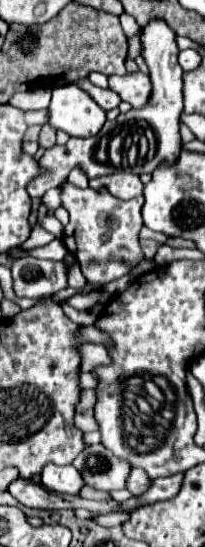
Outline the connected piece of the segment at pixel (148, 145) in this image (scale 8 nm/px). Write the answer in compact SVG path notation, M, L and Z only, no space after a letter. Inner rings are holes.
M153 19L141 29L141 57L145 59L149 67L149 77L153 81L153 93L145 107L131 109L129 113L121 113L115 121L107 121L103 129L87 139L69 139L65 145L55 145L51 149L45 149L45 153L39 159L39 165L47 169L41 177L33 179L27 187L27 193L37 199L45 195L47 189L59 187L71 169L79 167L83 173L93 177L103 177L119 171L129 171L135 175L141 173L153 173L155 167L161 161L175 161L181 151L181 137L179 137L179 115L183 111L183 69L177 63L177 43L175 43L173 29L163 19ZM111 143L119 147L111 147Z

